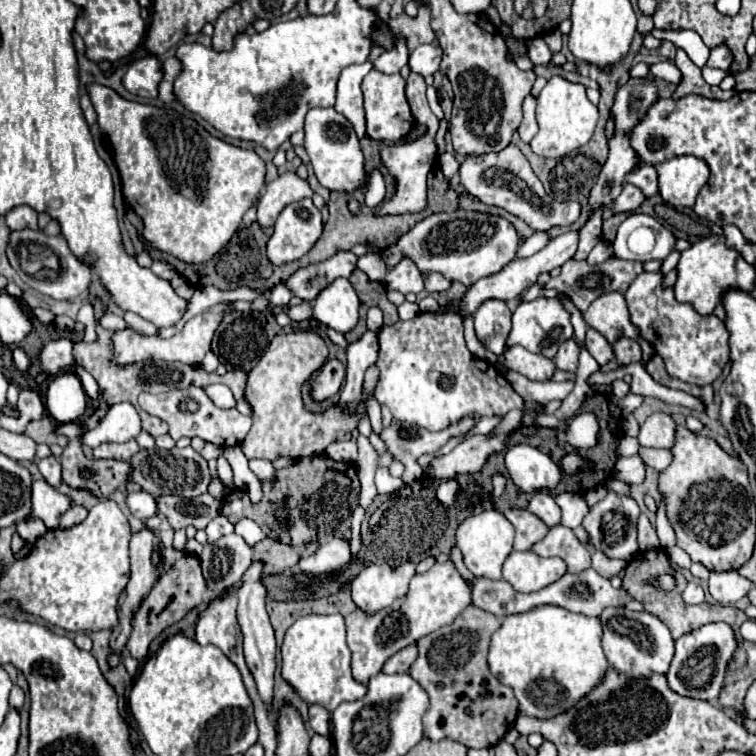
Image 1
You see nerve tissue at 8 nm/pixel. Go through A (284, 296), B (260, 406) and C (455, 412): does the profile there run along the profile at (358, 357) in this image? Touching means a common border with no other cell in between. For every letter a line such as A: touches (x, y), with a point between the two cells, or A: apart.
A: apart
B: touches (360, 393)
C: touches (379, 347)

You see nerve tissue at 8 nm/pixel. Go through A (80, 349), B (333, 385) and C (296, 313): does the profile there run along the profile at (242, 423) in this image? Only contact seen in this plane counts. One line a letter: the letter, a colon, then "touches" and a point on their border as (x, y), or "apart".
A: touches (149, 413)
B: apart
C: apart

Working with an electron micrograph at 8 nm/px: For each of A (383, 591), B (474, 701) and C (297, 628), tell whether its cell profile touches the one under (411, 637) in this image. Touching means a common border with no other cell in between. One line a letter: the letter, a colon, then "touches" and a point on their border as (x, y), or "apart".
A: touches (391, 603)
B: touches (442, 625)
C: touches (350, 653)

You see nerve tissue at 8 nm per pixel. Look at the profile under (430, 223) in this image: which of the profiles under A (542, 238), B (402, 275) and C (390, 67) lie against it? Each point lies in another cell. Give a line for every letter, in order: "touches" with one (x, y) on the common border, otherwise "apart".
A: touches (517, 250)
B: touches (412, 261)
C: apart

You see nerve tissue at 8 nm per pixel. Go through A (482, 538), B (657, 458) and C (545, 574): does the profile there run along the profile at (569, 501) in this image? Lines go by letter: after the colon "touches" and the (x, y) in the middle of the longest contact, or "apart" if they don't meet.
A: apart
B: apart
C: apart

